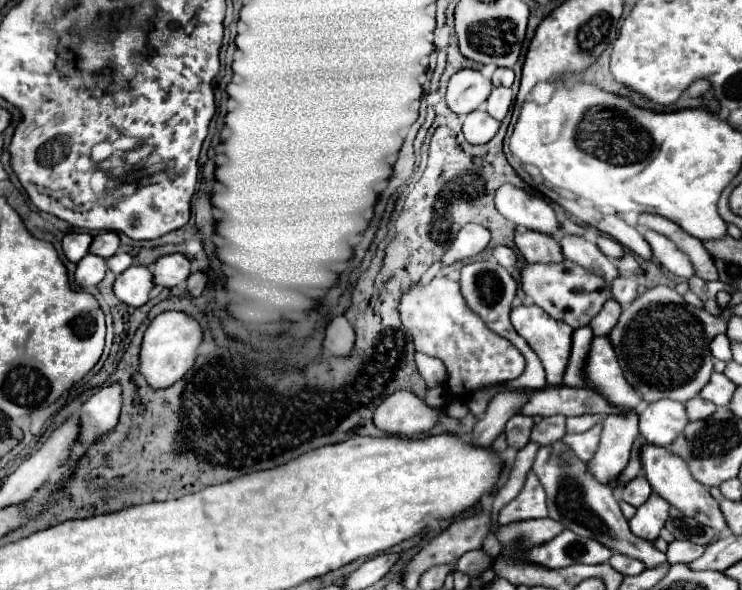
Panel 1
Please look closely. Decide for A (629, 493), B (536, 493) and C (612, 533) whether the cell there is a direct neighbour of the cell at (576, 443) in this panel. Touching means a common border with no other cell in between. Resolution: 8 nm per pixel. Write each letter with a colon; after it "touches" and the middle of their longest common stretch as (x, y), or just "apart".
A: apart
B: apart
C: touches (573, 452)

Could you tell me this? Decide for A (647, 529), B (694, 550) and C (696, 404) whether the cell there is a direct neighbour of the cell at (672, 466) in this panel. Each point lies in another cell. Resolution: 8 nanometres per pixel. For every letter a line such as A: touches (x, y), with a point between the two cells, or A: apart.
A: touches (662, 497)
B: apart
C: apart

